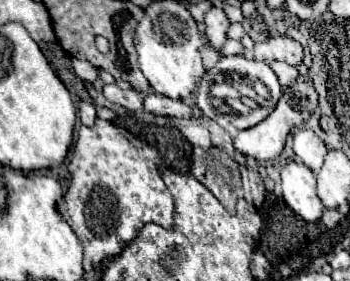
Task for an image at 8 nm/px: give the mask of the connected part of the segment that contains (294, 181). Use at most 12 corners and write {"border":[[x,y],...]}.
{"border":[[303,163],[281,169],[283,199],[303,219],[317,221],[325,207],[315,175]]}

